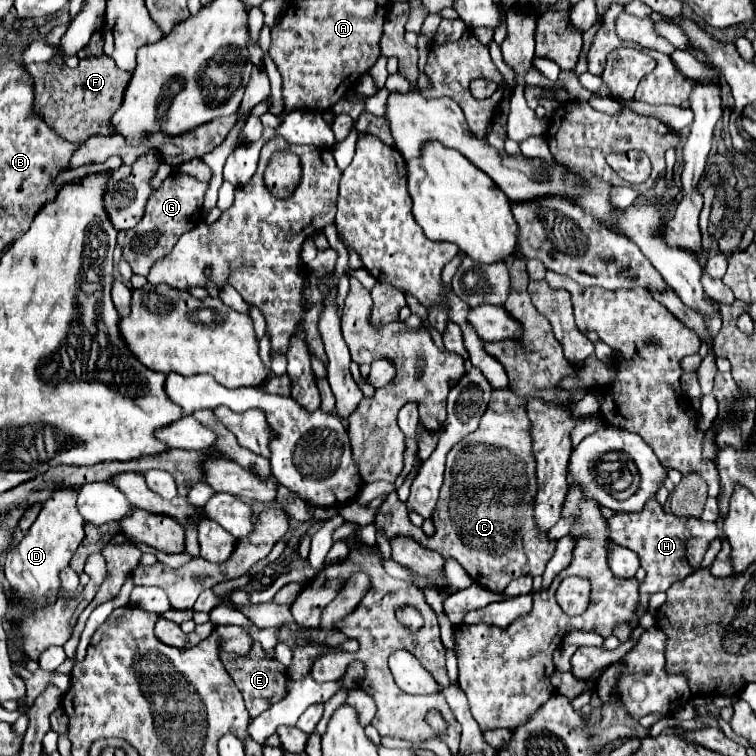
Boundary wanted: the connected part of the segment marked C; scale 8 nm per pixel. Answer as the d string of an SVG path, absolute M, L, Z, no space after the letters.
M509 388L493 390L491 402L479 422L479 428L465 436L461 442L457 442L447 454L445 478L433 514L433 522L437 522L435 536L427 538L417 528L417 534L413 538L417 540L417 544L439 552L443 558L457 560L479 586L489 588L491 592L505 590L505 586L519 576L541 576L557 546L557 542L547 540L547 534L539 532L533 522L537 480L529 434L531 422L527 418L525 404L527 398L515 396Z

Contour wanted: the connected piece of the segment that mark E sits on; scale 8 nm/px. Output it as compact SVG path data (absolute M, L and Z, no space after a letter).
M258 641L253 643L251 656L239 656L237 662L231 660L225 666L225 670L229 672L229 676L237 684L239 692L243 694L243 700L245 700L245 706L247 706L247 712L251 718L257 718L261 712L265 712L269 706L281 701L281 698L286 695L287 668L277 660L267 660L261 643Z

